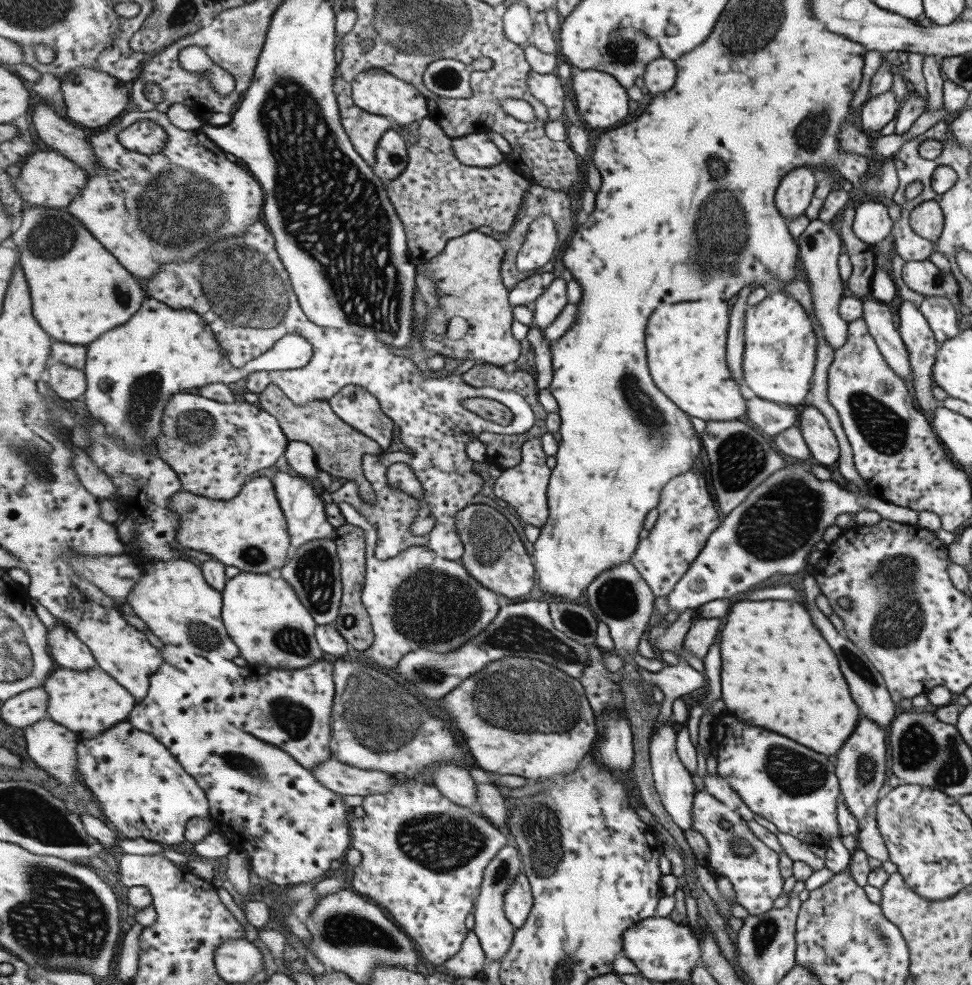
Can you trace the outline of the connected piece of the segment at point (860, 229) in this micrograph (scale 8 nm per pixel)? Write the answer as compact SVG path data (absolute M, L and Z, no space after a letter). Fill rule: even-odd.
M864 201L854 208L851 232L859 240L877 247L883 238L889 236L892 224L886 206L877 201Z

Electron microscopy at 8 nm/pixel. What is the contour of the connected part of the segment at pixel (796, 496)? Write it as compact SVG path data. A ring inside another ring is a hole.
M791 464L771 473L711 531L696 560L664 596L668 610L679 613L687 608L696 610L706 602L751 590L773 574L805 572L808 555L835 516L863 509L904 525L917 522L918 511L891 505L873 495L853 494L831 479L819 480L804 464Z

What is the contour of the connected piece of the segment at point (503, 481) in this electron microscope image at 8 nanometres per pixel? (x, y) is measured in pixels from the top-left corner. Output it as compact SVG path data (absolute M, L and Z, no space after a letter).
M539 437L528 440L523 446L523 462L511 469L502 469L494 484L494 494L509 505L524 524L543 528L550 519L549 487L552 471L547 466L547 454Z

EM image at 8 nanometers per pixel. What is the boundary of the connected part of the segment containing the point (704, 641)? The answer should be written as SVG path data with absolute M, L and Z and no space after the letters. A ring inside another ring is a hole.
M697 617L689 626L681 643L682 648L703 659L707 652L707 646L713 640L713 634L717 632L719 620L717 618Z

